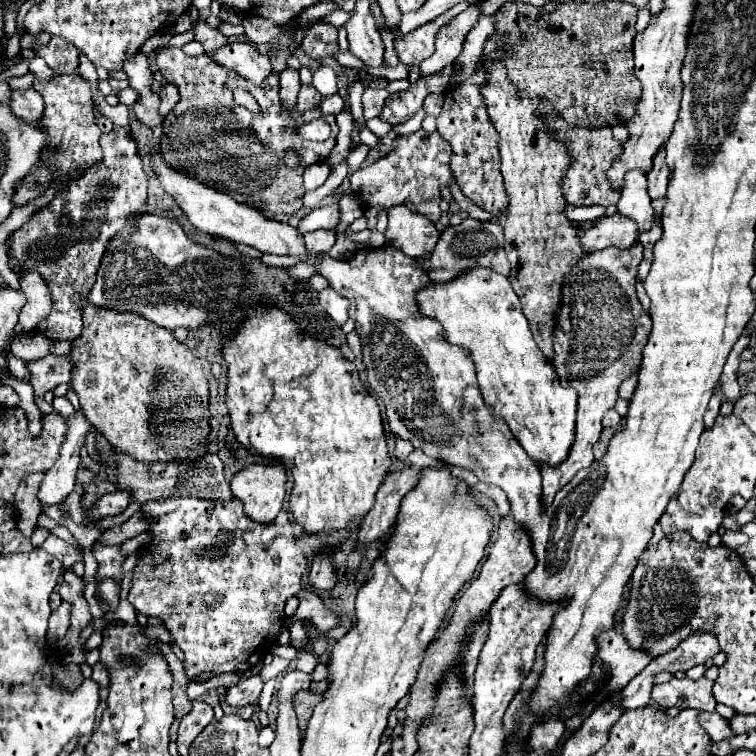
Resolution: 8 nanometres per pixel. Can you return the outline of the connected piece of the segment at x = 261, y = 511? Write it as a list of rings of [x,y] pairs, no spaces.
[[[253,463],[233,475],[231,491],[243,503],[247,517],[257,523],[271,523],[283,507],[285,481],[281,463]]]

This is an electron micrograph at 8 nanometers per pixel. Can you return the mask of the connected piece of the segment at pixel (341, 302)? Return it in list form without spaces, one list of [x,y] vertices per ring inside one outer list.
[[[331,287],[323,289],[319,293],[319,303],[323,305],[323,309],[339,323],[343,325],[349,317],[347,317],[347,309],[349,309],[349,301],[345,297],[341,297],[339,293],[335,293]]]

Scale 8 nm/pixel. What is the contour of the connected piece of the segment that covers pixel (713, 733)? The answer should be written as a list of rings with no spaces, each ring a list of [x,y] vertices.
[[[715,711],[711,713],[699,713],[699,723],[705,729],[705,733],[711,737],[711,741],[721,741],[721,739],[731,739],[733,731],[729,729],[729,723]]]

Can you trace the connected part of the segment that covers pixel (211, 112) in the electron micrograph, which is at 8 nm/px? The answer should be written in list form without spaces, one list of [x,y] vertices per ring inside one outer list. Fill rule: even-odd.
[[[165,49],[157,57],[159,71],[163,73],[165,81],[175,83],[179,87],[179,103],[169,111],[169,115],[163,121],[163,137],[161,137],[161,155],[163,159],[177,171],[181,171],[187,177],[195,177],[197,181],[205,183],[207,187],[213,187],[217,191],[225,191],[231,195],[235,201],[257,207],[263,213],[297,213],[303,207],[303,177],[301,171],[293,173],[287,171],[285,165],[285,151],[293,149],[299,153],[299,167],[309,167],[311,163],[323,163],[331,149],[335,147],[335,135],[337,135],[337,125],[333,127],[333,133],[327,141],[315,143],[315,141],[305,141],[299,137],[295,131],[303,125],[309,123],[311,119],[323,119],[325,115],[321,113],[319,107],[309,109],[305,113],[299,113],[297,109],[283,109],[281,99],[279,99],[279,89],[281,87],[261,87],[261,113],[249,113],[245,107],[235,105],[231,89],[233,85],[233,75],[229,69],[213,63],[207,55],[201,57],[189,57],[181,49]],[[221,153],[223,155],[235,155],[237,165],[221,165]]]

